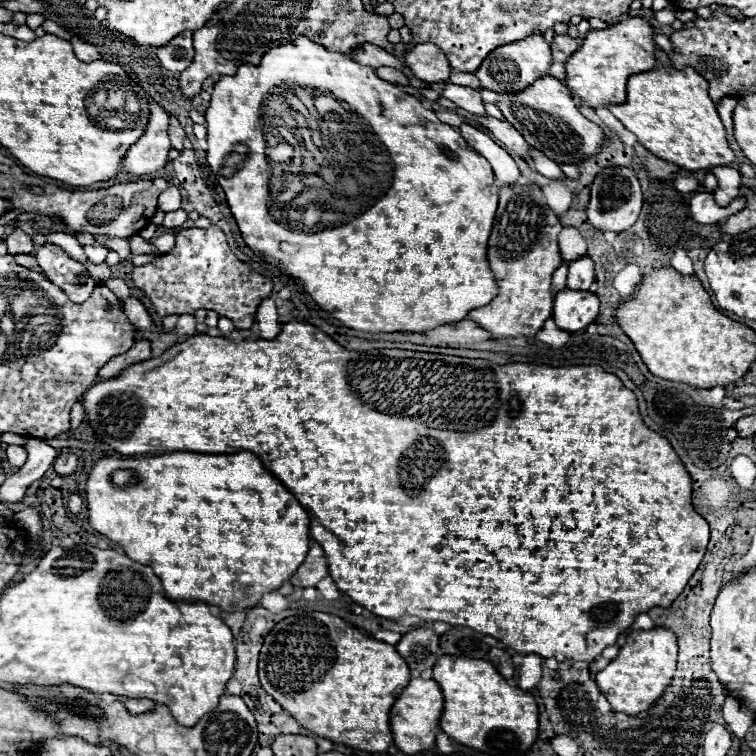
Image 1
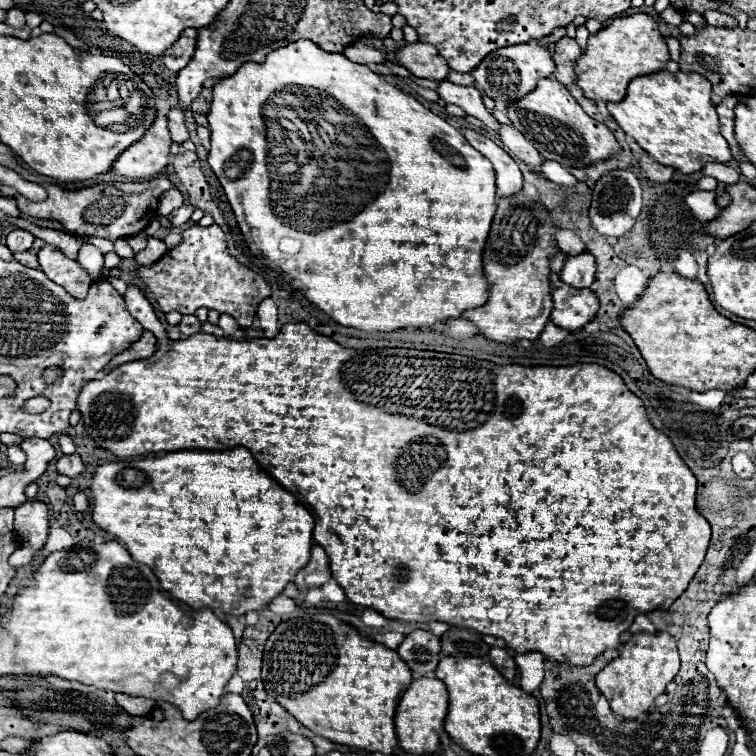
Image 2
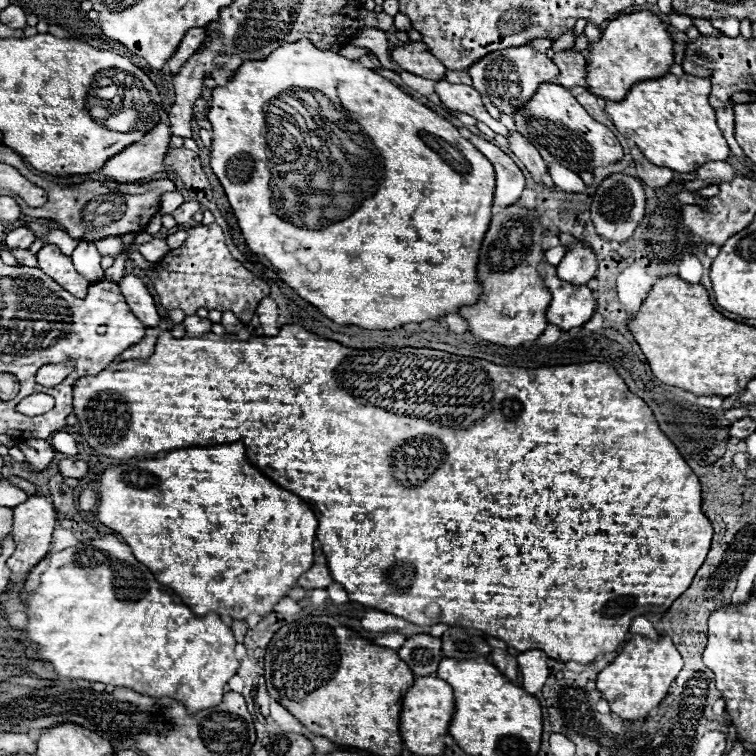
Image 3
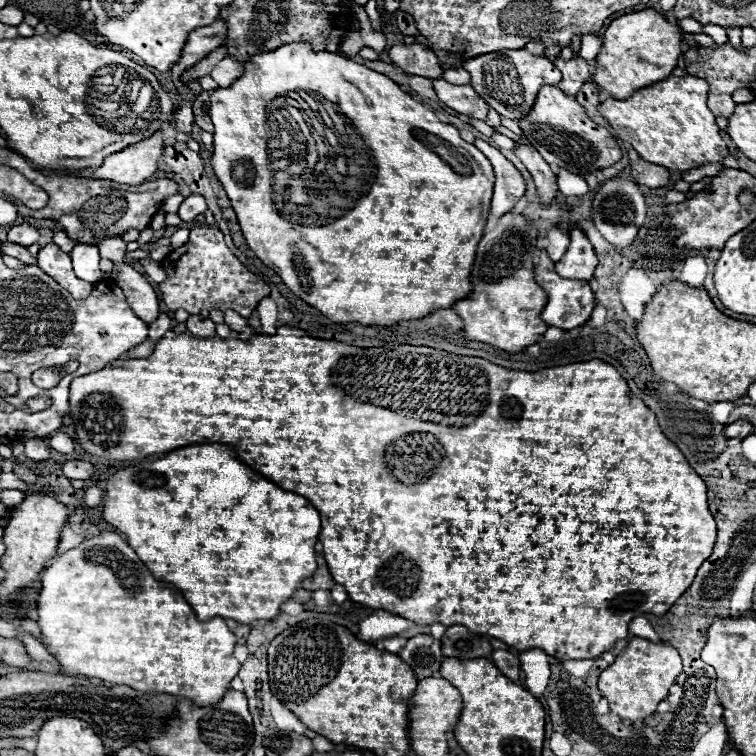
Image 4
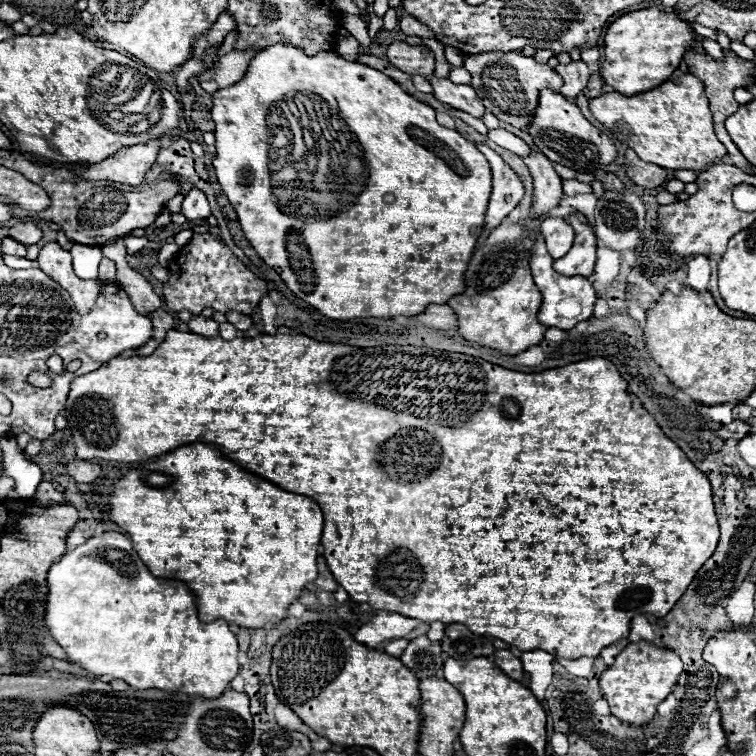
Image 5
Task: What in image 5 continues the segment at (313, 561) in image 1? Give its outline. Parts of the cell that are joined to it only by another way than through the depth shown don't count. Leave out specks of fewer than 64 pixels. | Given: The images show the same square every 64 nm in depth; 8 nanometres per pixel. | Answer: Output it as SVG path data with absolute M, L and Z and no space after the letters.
M318 556L318 580L314 580L314 584L306 584L306 588L310 592L334 592L338 588L332 572L328 570L328 564L322 556Z

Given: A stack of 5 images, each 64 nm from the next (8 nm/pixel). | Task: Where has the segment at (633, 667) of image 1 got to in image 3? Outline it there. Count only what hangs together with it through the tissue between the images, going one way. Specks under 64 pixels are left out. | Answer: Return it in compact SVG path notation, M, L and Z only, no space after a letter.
M632 636L626 642L622 652L612 660L596 678L596 686L602 692L602 698L608 700L614 714L624 720L646 718L652 708L656 708L662 698L668 694L670 684L676 680L682 670L682 658L668 636L650 640L646 636Z

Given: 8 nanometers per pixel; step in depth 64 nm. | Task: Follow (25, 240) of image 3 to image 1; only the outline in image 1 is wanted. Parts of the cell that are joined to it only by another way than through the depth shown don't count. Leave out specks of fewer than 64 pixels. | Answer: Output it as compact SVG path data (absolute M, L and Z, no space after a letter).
M16 228L8 238L8 254L16 256L16 254L32 254L34 252L34 244L32 244L32 236L28 236L24 230Z

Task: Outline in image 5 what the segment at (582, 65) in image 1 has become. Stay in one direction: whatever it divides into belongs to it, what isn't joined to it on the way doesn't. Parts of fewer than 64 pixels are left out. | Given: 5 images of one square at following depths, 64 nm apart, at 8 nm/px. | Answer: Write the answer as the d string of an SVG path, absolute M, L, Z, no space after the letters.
M656 6L628 12L614 20L606 30L600 76L614 92L626 96L656 88L674 74L686 48L694 42L694 36L696 34L690 30L690 24L680 20L676 12L662 12Z

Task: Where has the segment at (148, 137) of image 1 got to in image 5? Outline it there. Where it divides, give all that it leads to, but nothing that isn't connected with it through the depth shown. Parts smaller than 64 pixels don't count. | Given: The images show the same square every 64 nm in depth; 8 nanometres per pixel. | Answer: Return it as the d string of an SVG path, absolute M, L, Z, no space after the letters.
M150 140L146 144L136 144L122 148L120 152L108 156L102 164L92 164L88 170L80 172L84 180L112 180L128 186L138 186L144 182L146 172L154 166L160 152L160 140Z

